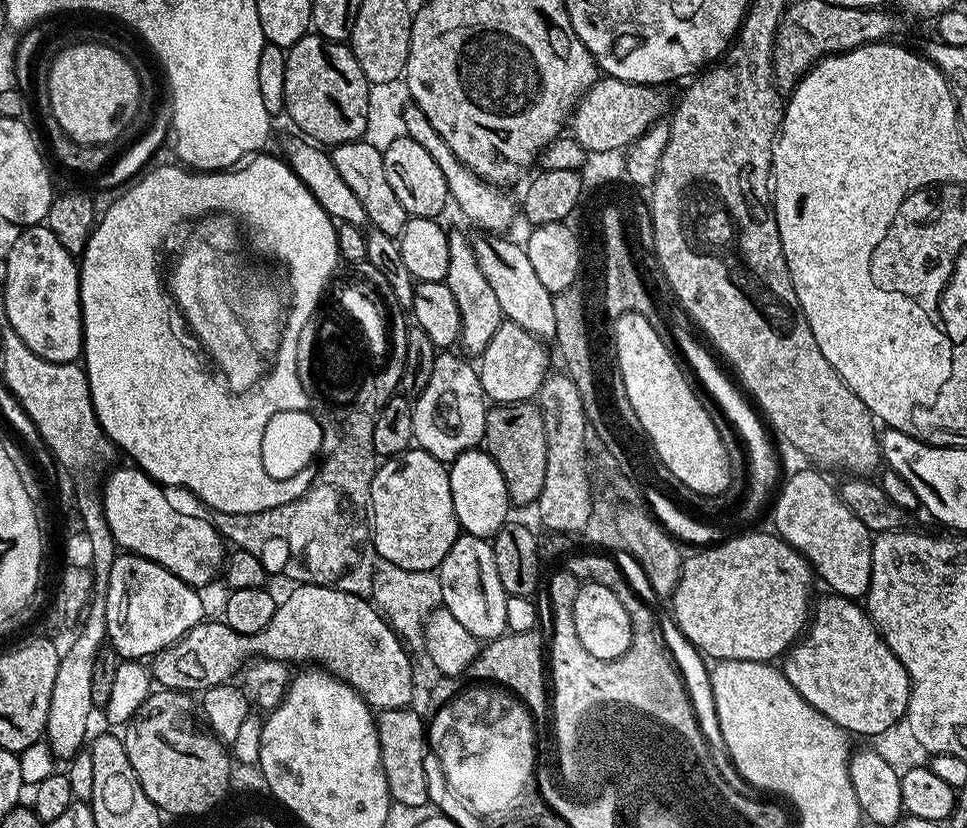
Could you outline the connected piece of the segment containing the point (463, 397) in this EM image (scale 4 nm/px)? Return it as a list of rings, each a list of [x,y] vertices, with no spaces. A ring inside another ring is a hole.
[[[444,350],[437,355],[430,382],[426,382],[426,390],[422,390],[422,394],[415,397],[412,404],[412,439],[415,447],[421,448],[423,452],[441,462],[451,462],[470,449],[481,447],[486,430],[486,414],[489,410],[479,371],[473,365],[471,368],[463,360],[463,355],[455,356],[454,353],[452,350]]]

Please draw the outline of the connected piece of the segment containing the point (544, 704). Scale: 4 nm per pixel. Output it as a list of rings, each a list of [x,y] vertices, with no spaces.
[[[540,630],[531,632],[510,632],[496,640],[487,641],[474,658],[470,669],[477,681],[491,682],[523,702],[533,717],[547,717],[550,712],[550,684],[546,679],[546,636]]]

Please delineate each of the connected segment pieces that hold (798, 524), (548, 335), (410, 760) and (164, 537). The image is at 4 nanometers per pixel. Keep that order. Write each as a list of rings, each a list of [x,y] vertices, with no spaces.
[[[808,468],[794,473],[788,481],[784,480],[779,485],[780,497],[777,498],[776,509],[772,512],[776,519],[775,535],[797,552],[801,552],[804,559],[811,564],[813,573],[819,579],[821,576],[832,587],[829,589],[835,595],[859,601],[867,597],[870,586],[873,533],[869,532],[866,526],[862,526],[854,510],[850,510],[850,506],[842,502],[834,484],[826,477],[819,476],[824,474]]]
[[[476,234],[471,237],[472,249],[478,260],[482,274],[486,274],[486,282],[498,297],[504,320],[522,326],[541,342],[551,341],[555,334],[553,293],[542,286],[538,274],[534,274],[534,266],[530,266],[530,258],[523,247],[520,248],[512,240],[503,240],[500,234]]]
[[[411,707],[407,708],[395,708],[394,710],[386,710],[385,712],[380,712],[379,715],[375,717],[376,724],[376,734],[378,736],[378,746],[380,747],[380,765],[384,771],[384,778],[386,780],[386,786],[388,787],[388,795],[393,801],[396,800],[404,808],[420,808],[428,800],[428,772],[430,776],[430,768],[424,765],[424,752],[426,756],[426,720],[425,717],[420,717],[418,713],[412,712]]]
[[[135,466],[113,467],[102,488],[106,522],[117,545],[125,553],[145,556],[170,570],[182,582],[201,586],[221,571],[226,559],[225,541],[212,526],[211,519],[179,512],[164,497],[165,489]]]

